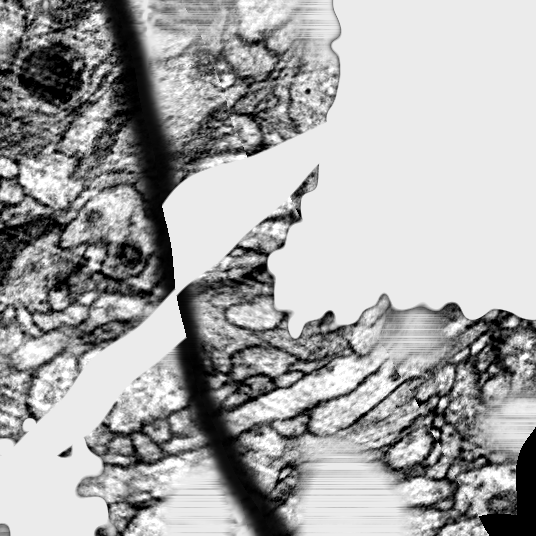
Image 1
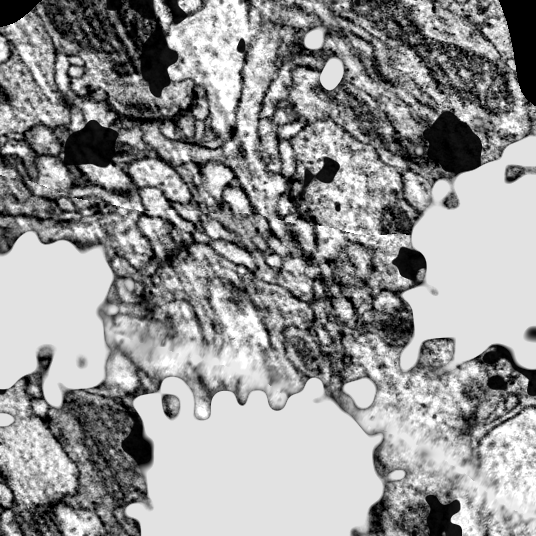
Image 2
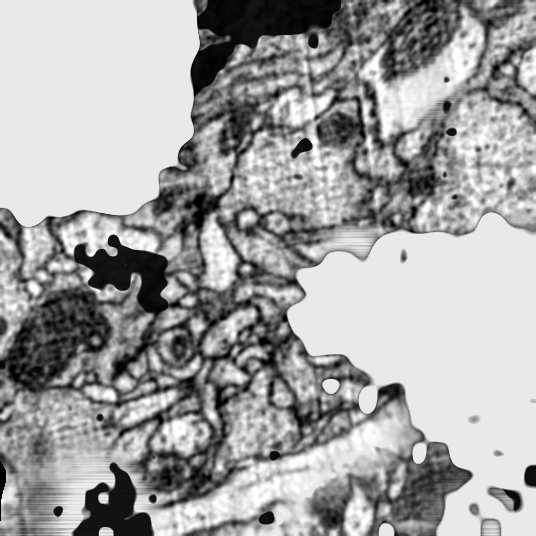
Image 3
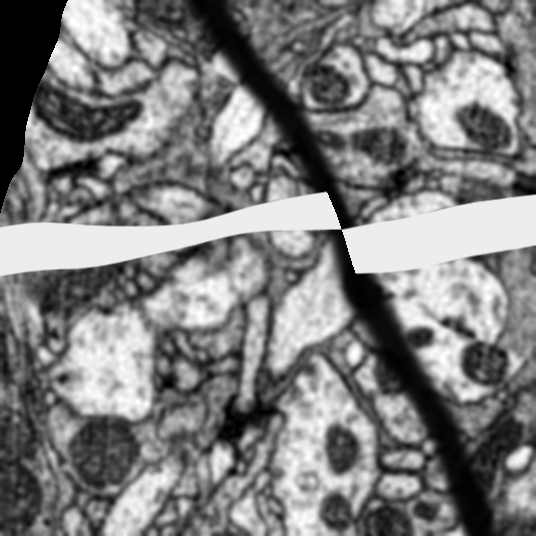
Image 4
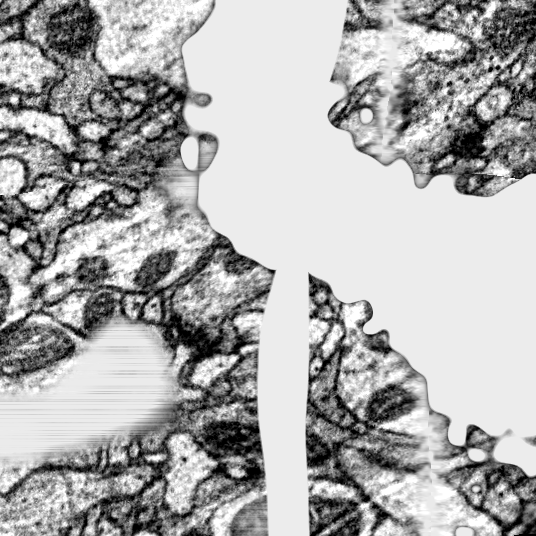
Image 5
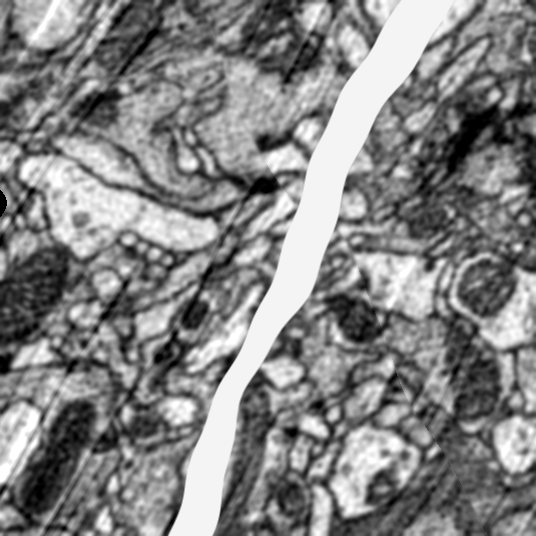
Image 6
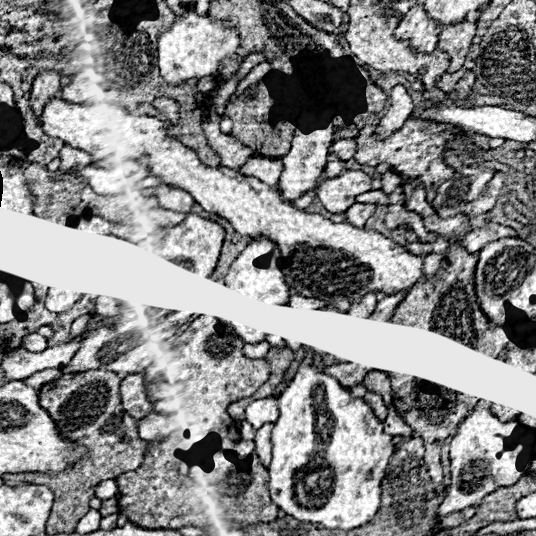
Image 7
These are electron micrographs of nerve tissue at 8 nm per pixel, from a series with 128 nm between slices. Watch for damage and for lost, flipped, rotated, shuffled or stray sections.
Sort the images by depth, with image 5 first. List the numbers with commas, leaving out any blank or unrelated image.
5, 4, 7, 6, 2, 3, 1

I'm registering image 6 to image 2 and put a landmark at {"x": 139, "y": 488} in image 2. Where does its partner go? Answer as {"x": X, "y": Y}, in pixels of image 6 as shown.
{"x": 482, "y": 456}

